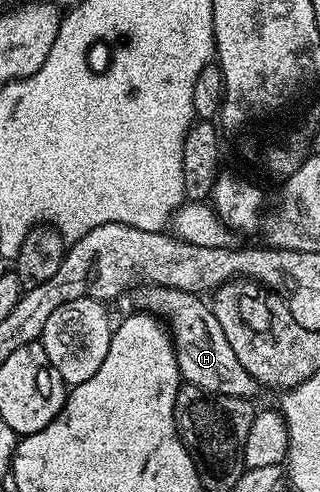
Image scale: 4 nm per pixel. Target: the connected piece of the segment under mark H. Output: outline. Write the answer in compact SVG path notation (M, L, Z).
M142 287L137 289L137 307L164 321L174 342L174 352L178 355L179 377L185 383L205 392L254 398L260 391L258 381L244 370L244 366L240 366L240 358L236 358L232 346L228 346L228 338L224 338L224 330L220 330L220 322L216 322L213 307L207 301L205 304L201 295L175 288Z

